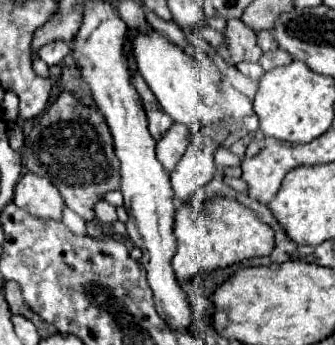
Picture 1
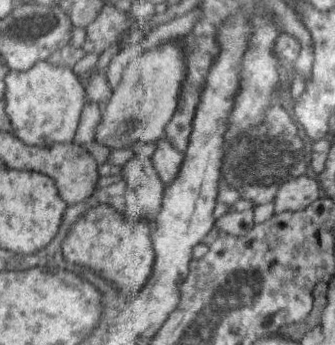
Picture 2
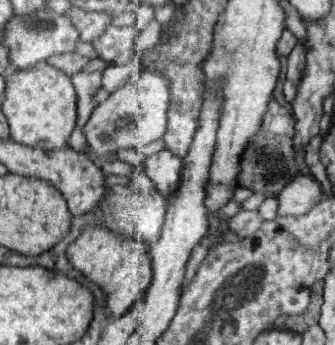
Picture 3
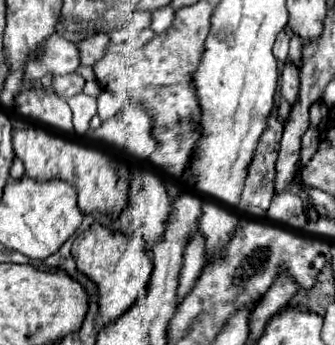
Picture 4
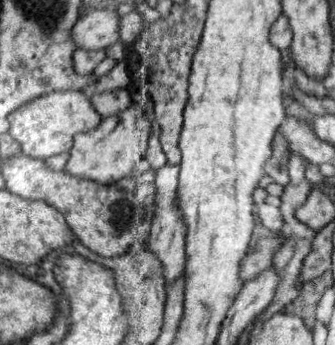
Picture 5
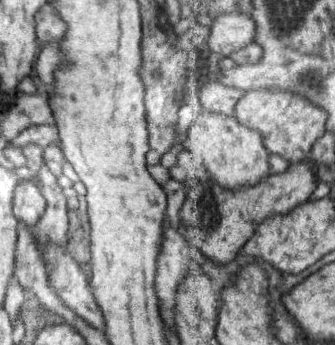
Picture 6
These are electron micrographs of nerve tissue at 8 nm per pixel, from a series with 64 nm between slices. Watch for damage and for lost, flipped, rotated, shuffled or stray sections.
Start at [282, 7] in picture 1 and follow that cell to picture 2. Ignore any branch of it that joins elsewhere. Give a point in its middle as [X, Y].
[85, 9]

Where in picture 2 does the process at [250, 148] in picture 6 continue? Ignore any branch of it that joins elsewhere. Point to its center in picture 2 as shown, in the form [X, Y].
[141, 113]

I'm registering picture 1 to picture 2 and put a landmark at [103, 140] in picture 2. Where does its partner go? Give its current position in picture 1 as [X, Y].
[235, 136]

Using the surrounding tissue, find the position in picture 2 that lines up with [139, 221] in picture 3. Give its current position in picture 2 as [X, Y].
[137, 215]

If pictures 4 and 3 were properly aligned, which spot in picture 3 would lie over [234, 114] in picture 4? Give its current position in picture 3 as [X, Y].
[234, 107]

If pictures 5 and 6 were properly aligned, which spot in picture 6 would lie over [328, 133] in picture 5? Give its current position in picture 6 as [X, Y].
[5, 125]

